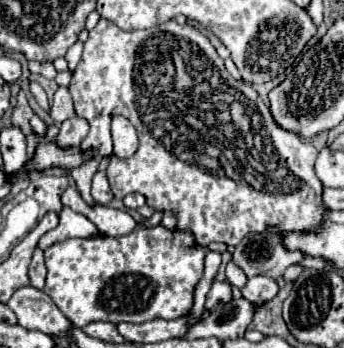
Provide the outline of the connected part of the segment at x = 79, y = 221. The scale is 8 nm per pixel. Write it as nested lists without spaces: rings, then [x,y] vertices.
[[[63,207],[59,225],[55,229],[47,231],[41,237],[39,243],[37,243],[37,247],[45,249],[45,247],[49,247],[49,245],[53,245],[57,241],[65,241],[65,239],[71,239],[71,237],[95,237],[97,233],[99,233],[97,227],[85,215],[75,213],[69,207]]]

